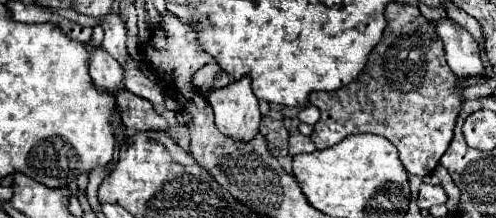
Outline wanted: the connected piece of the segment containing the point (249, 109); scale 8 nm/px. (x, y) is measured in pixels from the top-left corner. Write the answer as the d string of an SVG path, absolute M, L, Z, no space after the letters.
M248 78L208 92L206 98L214 108L216 126L224 136L240 142L256 138L256 134L260 132L260 110L258 98L254 96Z

